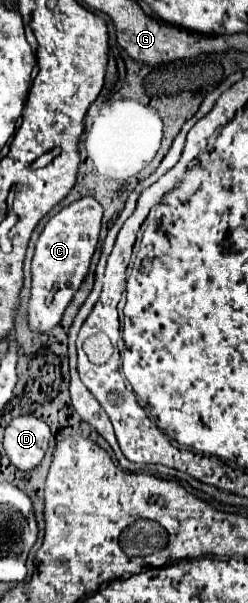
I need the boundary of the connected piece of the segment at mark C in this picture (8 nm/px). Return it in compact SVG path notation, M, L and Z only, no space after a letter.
M90 196L72 202L48 220L36 242L36 252L32 258L32 292L26 316L28 328L32 332L46 334L60 324L66 306L82 286L82 280L88 276L90 262L100 238L100 220L102 206Z

